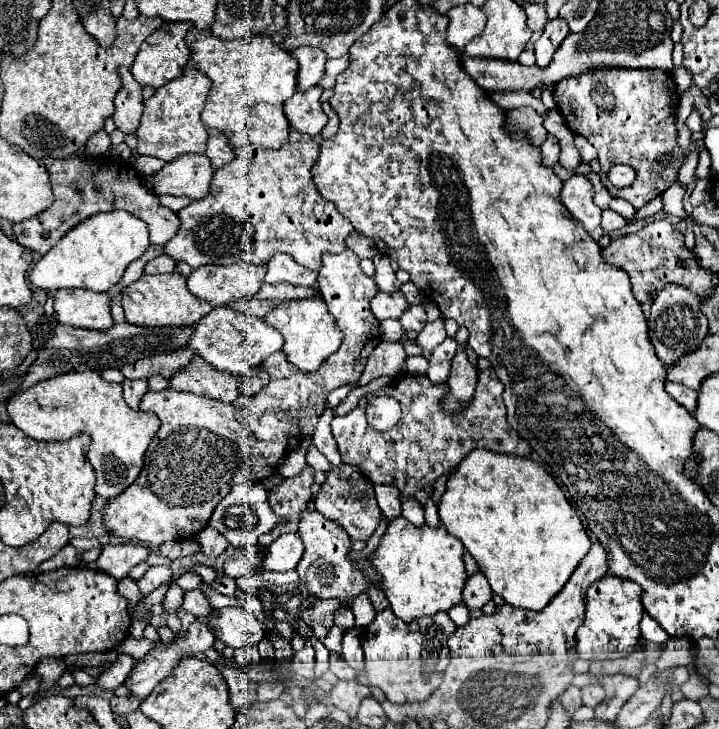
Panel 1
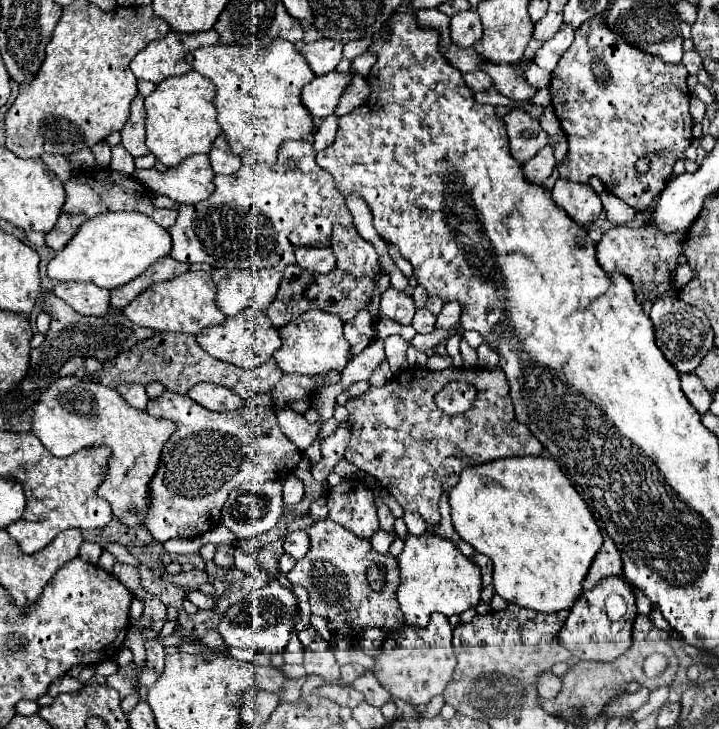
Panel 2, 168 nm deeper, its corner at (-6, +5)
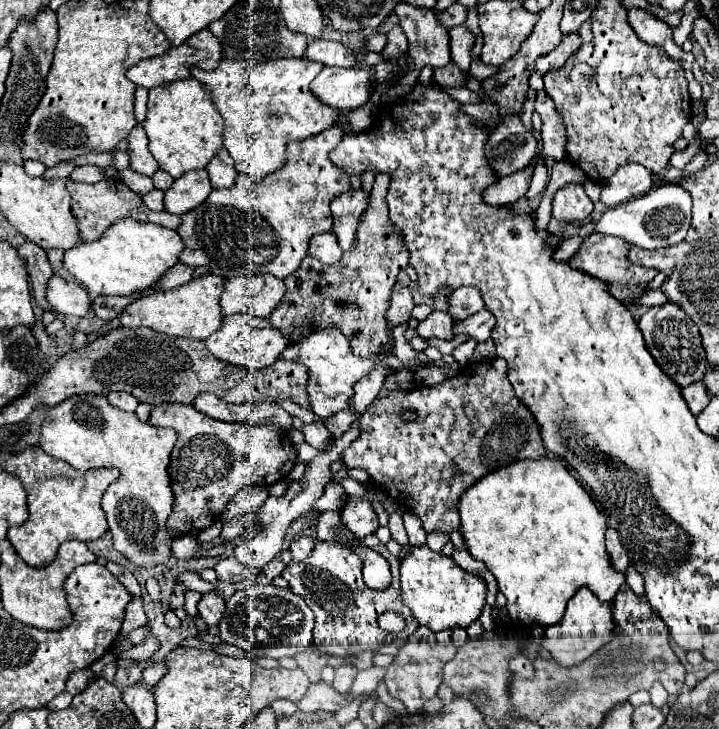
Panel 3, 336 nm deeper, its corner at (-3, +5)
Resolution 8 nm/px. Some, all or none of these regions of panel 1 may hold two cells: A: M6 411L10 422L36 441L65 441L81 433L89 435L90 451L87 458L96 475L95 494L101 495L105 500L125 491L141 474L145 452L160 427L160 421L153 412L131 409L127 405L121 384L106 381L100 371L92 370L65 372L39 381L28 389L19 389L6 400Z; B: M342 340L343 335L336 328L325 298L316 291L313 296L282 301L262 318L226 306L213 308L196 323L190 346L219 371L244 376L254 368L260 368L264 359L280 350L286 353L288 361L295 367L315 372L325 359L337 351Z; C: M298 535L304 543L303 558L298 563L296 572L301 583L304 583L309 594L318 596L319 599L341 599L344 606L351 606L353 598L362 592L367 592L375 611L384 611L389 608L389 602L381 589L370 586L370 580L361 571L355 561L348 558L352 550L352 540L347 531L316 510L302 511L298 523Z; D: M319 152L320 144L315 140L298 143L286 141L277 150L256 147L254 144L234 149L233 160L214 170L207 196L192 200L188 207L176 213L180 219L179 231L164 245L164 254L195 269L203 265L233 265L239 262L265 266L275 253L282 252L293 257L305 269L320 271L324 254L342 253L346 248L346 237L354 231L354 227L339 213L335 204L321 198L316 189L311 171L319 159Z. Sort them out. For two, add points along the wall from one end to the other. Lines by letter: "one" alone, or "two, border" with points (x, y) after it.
A: one
B: two, border (262, 317), (280, 334), (283, 339), (282, 349)
C: one
D: one

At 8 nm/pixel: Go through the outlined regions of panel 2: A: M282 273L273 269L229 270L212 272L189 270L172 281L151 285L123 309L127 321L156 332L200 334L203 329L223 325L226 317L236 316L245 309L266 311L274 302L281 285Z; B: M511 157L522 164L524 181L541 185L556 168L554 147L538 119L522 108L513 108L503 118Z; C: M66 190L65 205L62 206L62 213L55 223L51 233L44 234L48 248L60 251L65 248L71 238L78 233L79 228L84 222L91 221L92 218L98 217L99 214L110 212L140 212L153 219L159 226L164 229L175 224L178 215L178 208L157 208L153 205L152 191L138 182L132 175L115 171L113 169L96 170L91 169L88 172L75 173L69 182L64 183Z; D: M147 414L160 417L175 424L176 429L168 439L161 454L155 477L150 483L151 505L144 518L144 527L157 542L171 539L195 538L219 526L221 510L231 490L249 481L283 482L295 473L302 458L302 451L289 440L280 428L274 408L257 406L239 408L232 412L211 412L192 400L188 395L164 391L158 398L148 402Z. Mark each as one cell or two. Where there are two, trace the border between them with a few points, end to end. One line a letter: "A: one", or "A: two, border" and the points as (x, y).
A: two, border (211, 272), (211, 278), (216, 287), (215, 303), (226, 316)
B: two, border (547, 145), (534, 155), (522, 164)
C: one
D: one

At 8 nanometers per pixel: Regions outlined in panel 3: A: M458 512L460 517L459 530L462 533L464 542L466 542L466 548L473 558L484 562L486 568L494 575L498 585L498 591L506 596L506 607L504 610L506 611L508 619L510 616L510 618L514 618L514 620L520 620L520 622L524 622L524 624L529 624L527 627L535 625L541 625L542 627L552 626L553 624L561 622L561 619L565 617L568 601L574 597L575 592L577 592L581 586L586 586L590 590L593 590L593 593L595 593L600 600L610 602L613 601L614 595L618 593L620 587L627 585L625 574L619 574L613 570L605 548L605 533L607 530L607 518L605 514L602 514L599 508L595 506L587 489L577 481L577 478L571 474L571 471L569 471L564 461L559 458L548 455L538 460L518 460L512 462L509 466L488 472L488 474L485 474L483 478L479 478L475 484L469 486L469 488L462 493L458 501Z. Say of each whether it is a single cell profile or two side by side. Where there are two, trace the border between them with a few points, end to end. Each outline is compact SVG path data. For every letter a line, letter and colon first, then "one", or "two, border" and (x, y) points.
A: one

